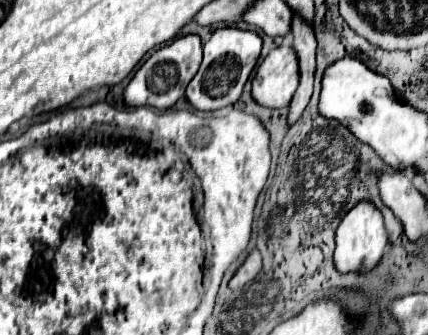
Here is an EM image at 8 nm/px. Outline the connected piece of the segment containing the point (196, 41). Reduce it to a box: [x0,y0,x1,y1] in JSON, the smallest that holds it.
[123,35,201,109]

